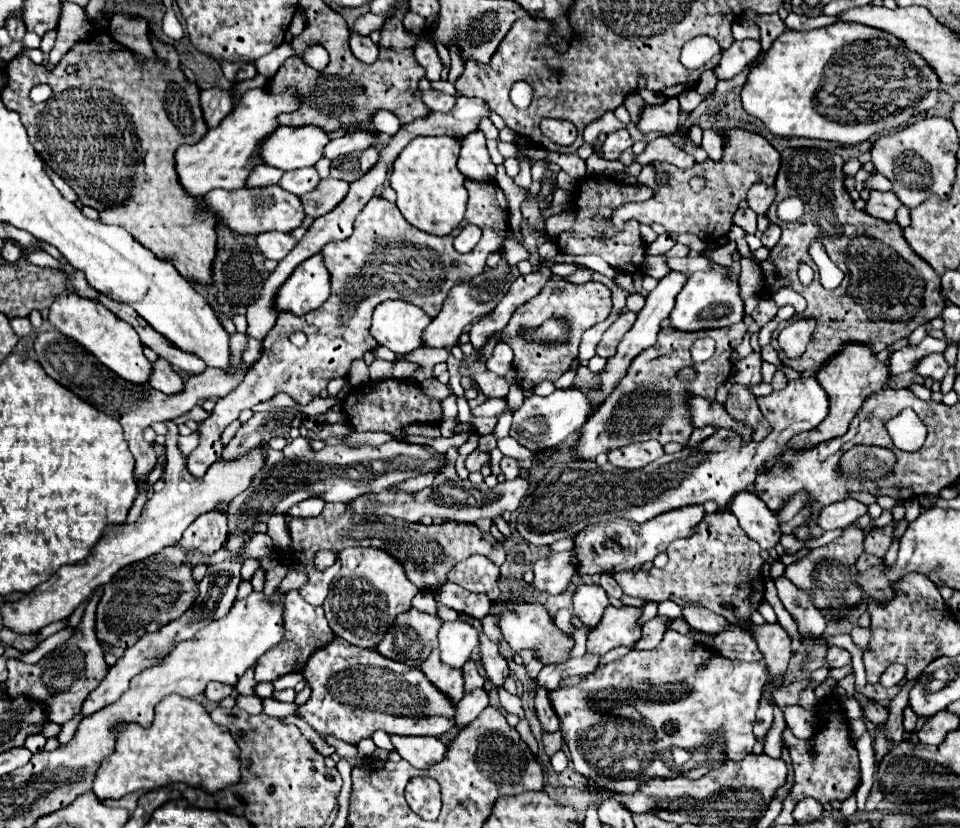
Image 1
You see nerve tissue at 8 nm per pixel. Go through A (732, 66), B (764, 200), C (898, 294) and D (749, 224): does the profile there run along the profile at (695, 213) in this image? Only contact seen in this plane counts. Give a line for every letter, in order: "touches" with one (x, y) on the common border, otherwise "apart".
A: apart
B: touches (756, 183)
C: touches (778, 169)
D: touches (733, 216)

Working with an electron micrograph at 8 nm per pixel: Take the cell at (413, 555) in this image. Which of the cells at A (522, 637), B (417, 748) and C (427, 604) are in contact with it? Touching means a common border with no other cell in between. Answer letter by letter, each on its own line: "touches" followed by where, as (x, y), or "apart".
A: apart
B: apart
C: touches (426, 589)

